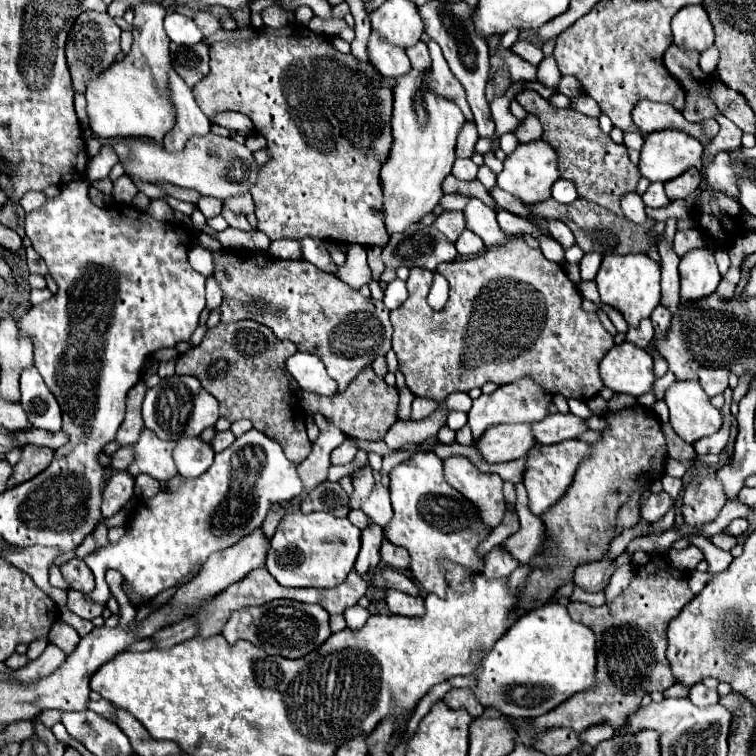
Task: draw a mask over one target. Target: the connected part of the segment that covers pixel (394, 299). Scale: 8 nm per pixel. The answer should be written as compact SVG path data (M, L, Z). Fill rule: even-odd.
M392 280L384 290L384 304L386 306L400 306L408 298L406 284L402 280Z

